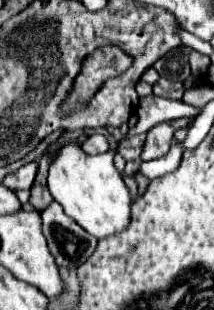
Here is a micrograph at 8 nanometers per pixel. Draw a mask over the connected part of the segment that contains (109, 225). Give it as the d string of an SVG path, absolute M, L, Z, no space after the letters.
M80 142L64 144L50 164L50 194L74 222L78 222L88 234L94 234L96 238L106 238L110 234L122 232L130 222L132 200L122 174L114 166L116 151L109 150L98 156L90 156L82 150Z

